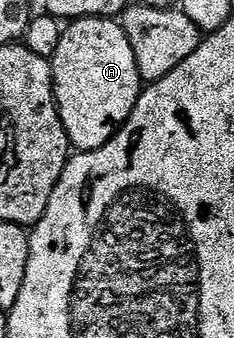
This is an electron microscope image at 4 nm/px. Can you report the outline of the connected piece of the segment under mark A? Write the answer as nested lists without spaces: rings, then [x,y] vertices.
[[[79,17],[63,28],[60,47],[56,47],[52,58],[52,75],[54,98],[64,123],[64,131],[71,146],[78,151],[99,149],[112,140],[122,124],[129,119],[144,88],[142,76],[136,67],[136,55],[132,55],[132,43],[128,43],[128,35],[121,24],[109,17]]]

